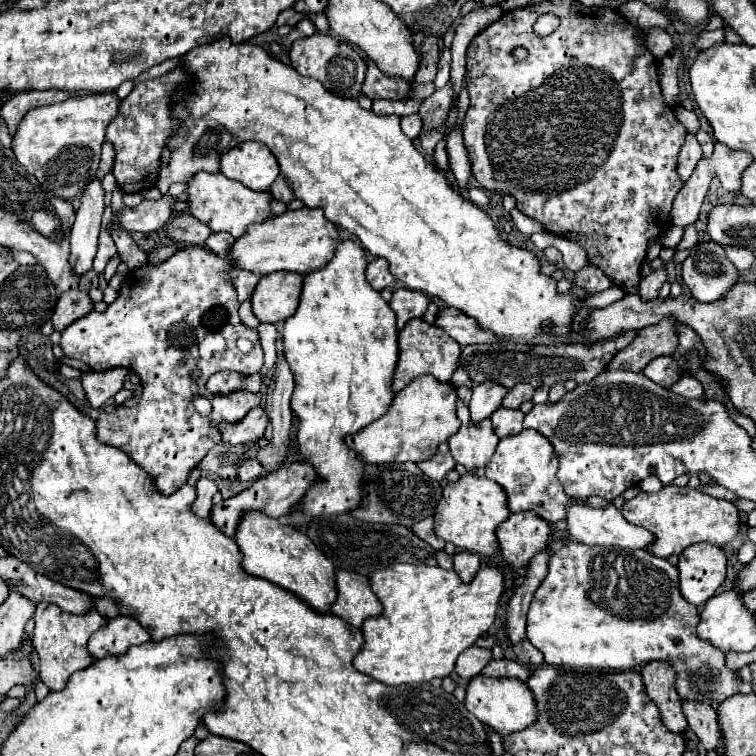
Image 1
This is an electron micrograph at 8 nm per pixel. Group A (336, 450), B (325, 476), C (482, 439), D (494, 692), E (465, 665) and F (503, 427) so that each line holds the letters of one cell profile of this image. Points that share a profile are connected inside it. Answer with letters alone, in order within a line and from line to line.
A B
C
D
E
F

